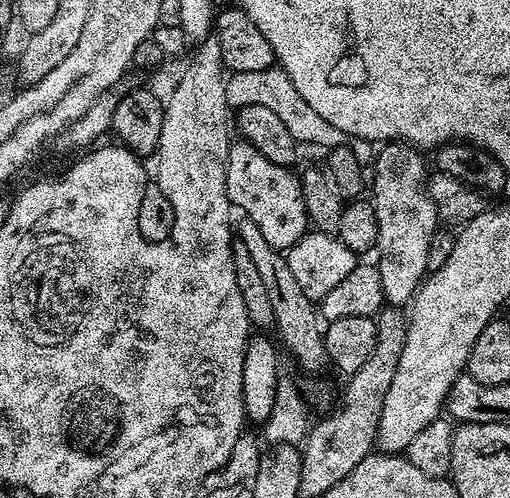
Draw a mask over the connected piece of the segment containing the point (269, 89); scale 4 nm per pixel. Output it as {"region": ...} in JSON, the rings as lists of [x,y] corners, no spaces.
{"region":[[[282,68],[231,74],[226,79],[226,83],[227,87],[231,89],[228,103],[232,107],[240,108],[251,104],[265,105],[277,112],[279,119],[282,119],[282,123],[289,128],[289,133],[295,138],[296,143],[308,142],[311,146],[325,146],[324,148],[348,145],[347,134],[341,132],[341,128],[333,128],[333,124],[329,124],[329,120],[317,116],[317,111],[309,108],[309,104],[301,96],[301,92],[297,92],[297,88],[293,88],[293,80],[289,80],[289,76]]]}

